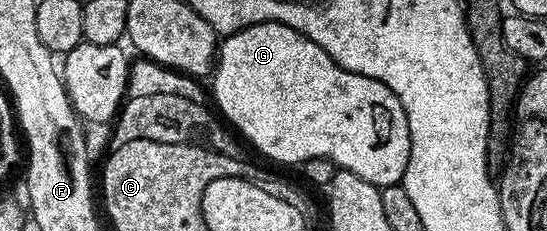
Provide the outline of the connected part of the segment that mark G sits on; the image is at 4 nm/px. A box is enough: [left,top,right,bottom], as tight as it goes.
[210,20,410,189]

